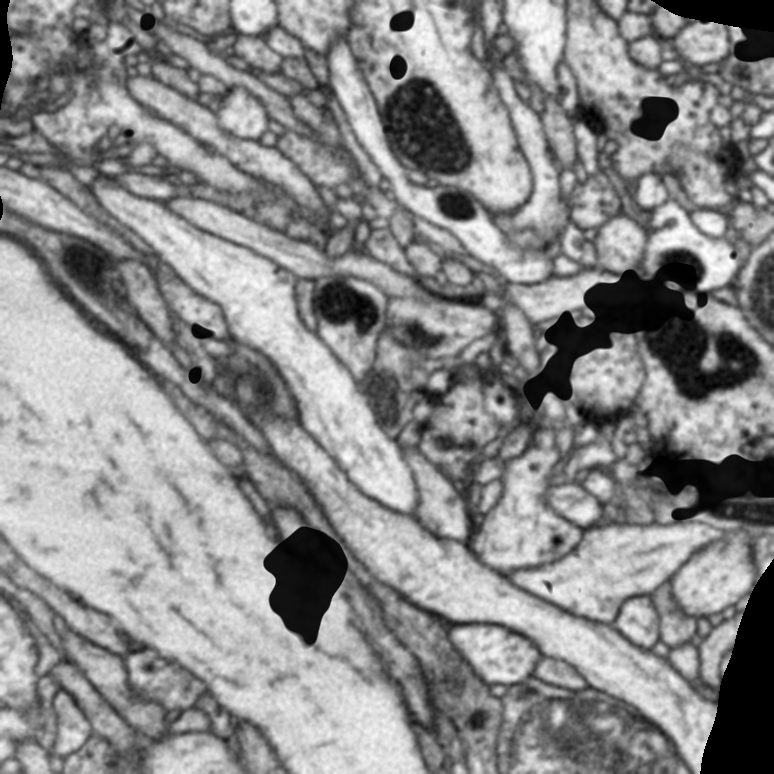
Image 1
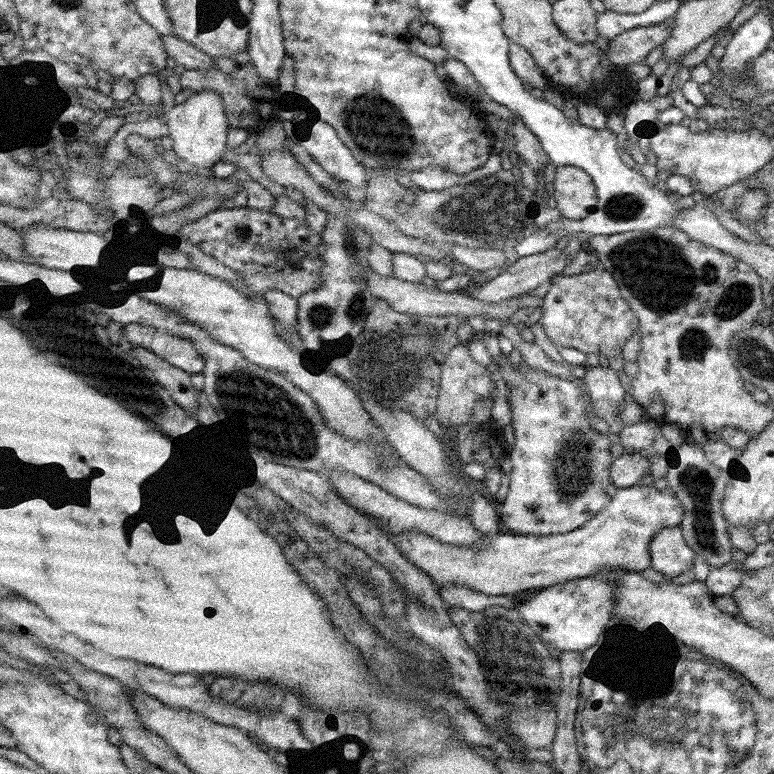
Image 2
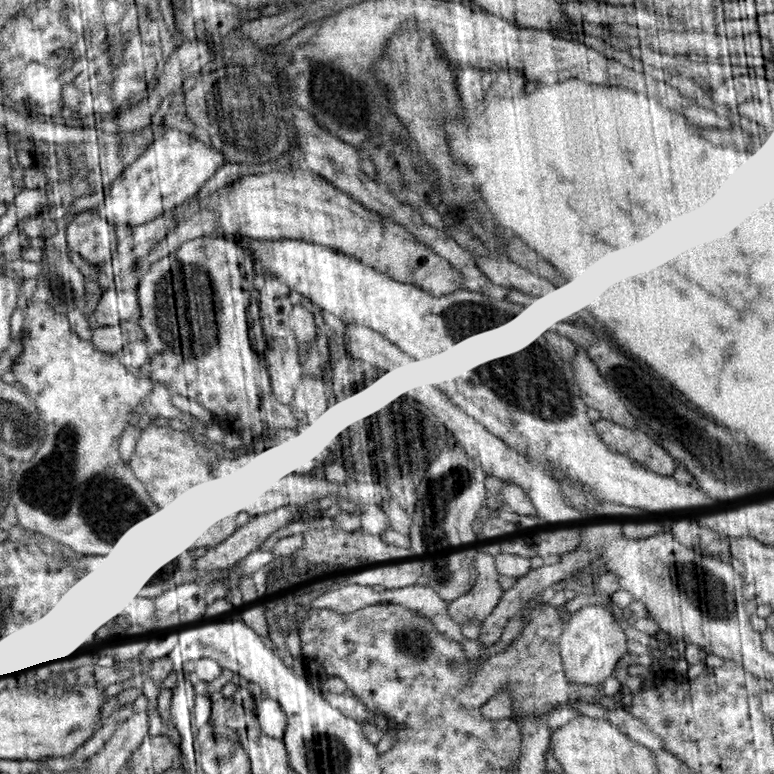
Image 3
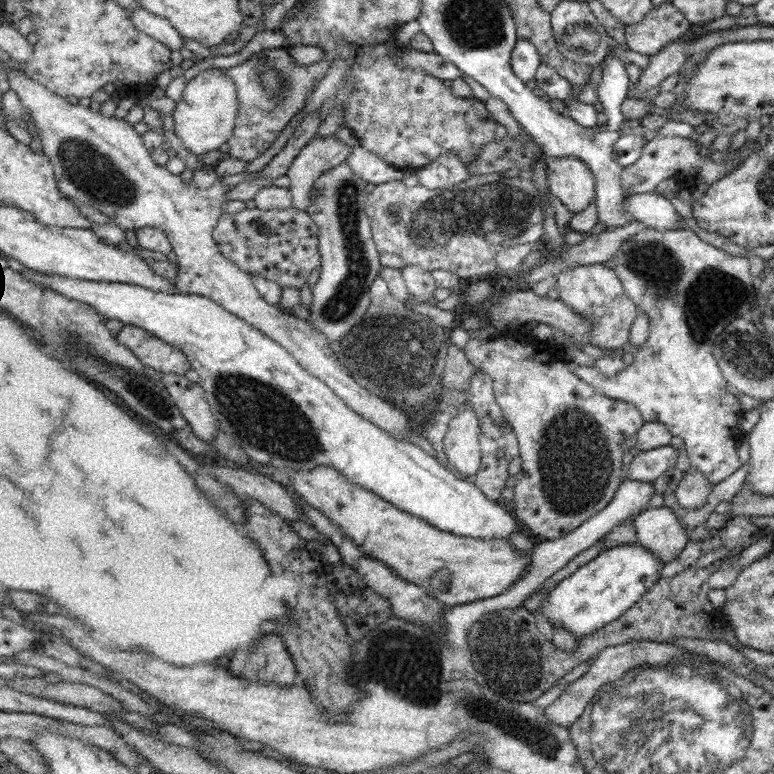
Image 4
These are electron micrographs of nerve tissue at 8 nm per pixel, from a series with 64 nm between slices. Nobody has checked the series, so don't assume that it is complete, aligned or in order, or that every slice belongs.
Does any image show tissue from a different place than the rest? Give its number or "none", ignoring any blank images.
none

